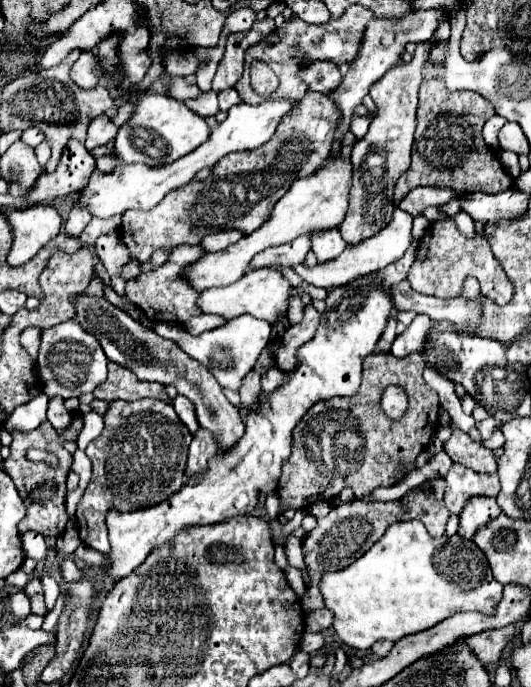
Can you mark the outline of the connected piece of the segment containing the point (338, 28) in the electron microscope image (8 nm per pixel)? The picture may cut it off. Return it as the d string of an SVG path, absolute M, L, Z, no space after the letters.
M354 4L346 10L346 14L342 14L342 18L336 18L336 20L330 20L328 24L322 24L322 26L316 26L316 24L308 24L308 22L302 22L302 20L288 20L278 32L280 32L280 40L270 44L270 40L274 36L268 36L266 40L262 40L260 44L256 46L250 46L248 54L246 54L246 68L244 68L244 76L242 80L236 84L236 90L242 94L244 102L250 102L250 104L256 104L254 102L254 92L248 88L246 92L246 86L250 84L250 64L252 60L260 60L264 64L268 64L270 68L274 68L276 76L280 78L280 86L276 90L276 94L282 94L282 96L288 96L288 98L294 98L294 100L302 100L302 96L306 94L306 84L300 82L296 78L296 70L302 62L314 62L314 60L332 60L336 64L344 64L344 62L352 62L360 50L360 44L362 44L362 38L364 38L364 32L366 32L366 26L370 20L374 20L376 16L370 14L370 10L366 10L366 6L360 6L360 4Z

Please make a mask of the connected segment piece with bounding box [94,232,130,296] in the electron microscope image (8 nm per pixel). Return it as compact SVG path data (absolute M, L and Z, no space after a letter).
M112 232L112 234L100 236L96 240L96 244L94 244L94 250L96 250L98 258L102 260L102 264L106 266L106 270L110 274L112 288L122 296L122 290L124 290L126 280L118 278L118 270L126 264L126 258L130 256L130 252L126 250L126 244L120 240L120 234L118 232Z

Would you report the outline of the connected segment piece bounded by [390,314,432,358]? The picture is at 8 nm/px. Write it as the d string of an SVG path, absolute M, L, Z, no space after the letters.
M418 314L414 322L402 334L396 336L390 352L396 358L404 358L412 352L422 352L422 344L428 342L430 328L432 328L432 318L428 318L426 314Z

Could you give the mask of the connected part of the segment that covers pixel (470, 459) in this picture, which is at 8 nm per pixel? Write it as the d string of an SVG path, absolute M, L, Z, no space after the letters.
M452 426L452 436L444 444L444 452L452 458L452 462L468 466L482 474L494 474L498 470L498 458L492 450L484 448L482 442L474 442L468 434L460 432Z

